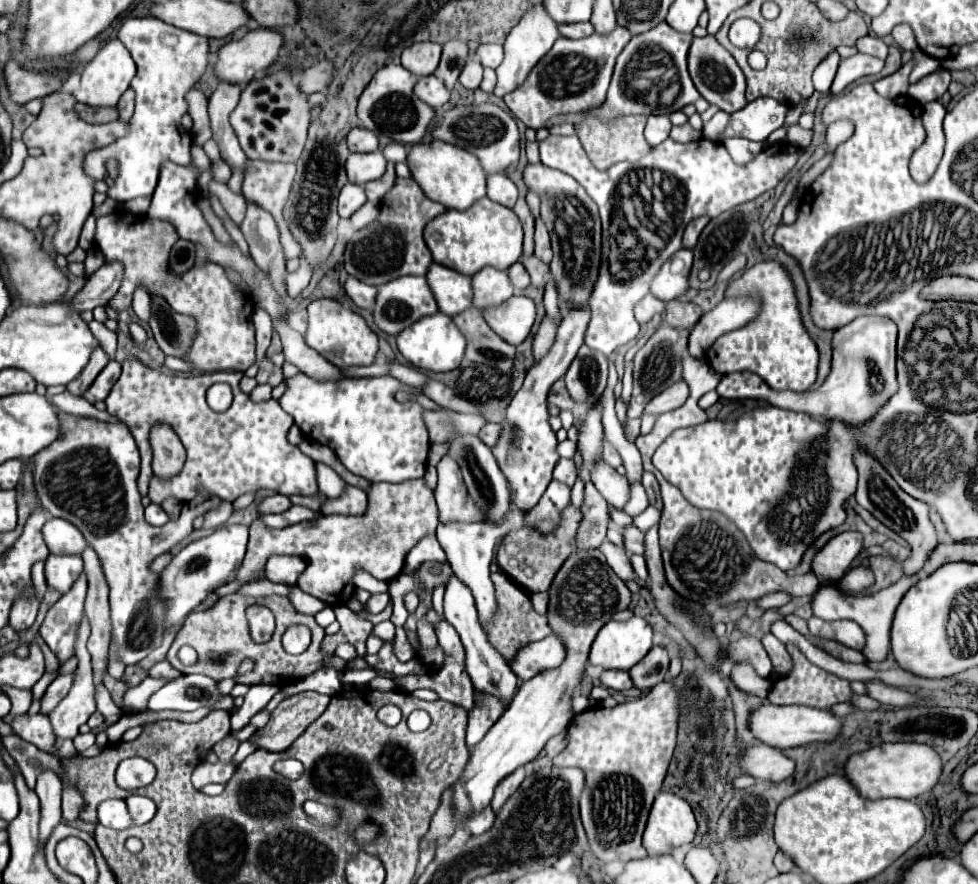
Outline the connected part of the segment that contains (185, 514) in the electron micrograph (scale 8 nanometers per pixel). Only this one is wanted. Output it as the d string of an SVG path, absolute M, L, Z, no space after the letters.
M59 413L61 417L61 437L59 441L51 443L51 447L45 447L43 451L39 451L35 457L33 457L33 473L35 473L35 489L37 489L37 495L39 495L39 501L43 503L43 507L53 515L53 517L61 517L61 519L67 519L71 521L81 533L83 537L87 539L87 543L97 551L101 563L103 563L103 571L107 575L107 583L109 583L109 603L111 603L111 641L117 645L117 659L123 663L123 665L135 665L139 663L141 659L145 659L155 647L161 645L161 639L163 639L163 603L159 603L159 599L155 599L155 573L149 571L149 563L161 555L161 553L167 553L173 545L177 545L183 537L187 537L189 533L193 531L193 519L197 515L203 515L205 511L213 509L215 505L219 505L219 497L215 495L207 495L207 491L199 489L199 499L183 503L182 510L177 521L169 520L163 527L151 527L145 517L143 517L143 505L141 505L141 495L137 491L137 475L139 475L139 465L141 465L141 457L139 457L139 449L137 449L137 443L129 431L129 427L125 423L101 423L101 421L95 421L95 419L85 419L85 417L75 417L75 415L67 415L67 413Z

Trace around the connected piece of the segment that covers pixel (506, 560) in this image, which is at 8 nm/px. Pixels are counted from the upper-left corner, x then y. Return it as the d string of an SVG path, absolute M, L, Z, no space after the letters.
M569 505L567 511L563 513L563 521L557 527L557 531L553 531L549 535L541 535L539 531L529 529L529 527L511 531L503 539L503 543L497 551L499 567L505 571L505 575L509 575L517 585L527 589L529 593L549 591L557 571L565 563L565 559L575 551L575 533L577 533L579 523L581 523L581 511L575 509L573 505Z

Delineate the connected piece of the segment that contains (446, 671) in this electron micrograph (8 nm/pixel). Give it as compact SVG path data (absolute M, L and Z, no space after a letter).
M443 621L439 627L437 627L437 639L439 643L445 647L445 653L447 653L447 659L445 659L445 667L441 671L433 675L405 675L405 677L399 677L395 679L397 687L399 689L405 689L405 691L415 691L419 687L425 687L425 689L433 689L439 699L443 701L449 701L449 703L457 703L461 707L467 707L467 711L471 711L473 707L473 685L471 685L471 679L467 679L467 671L465 671L465 651L463 651L463 645L461 645L461 639L457 635L457 631L453 629L453 625L449 625L447 621Z

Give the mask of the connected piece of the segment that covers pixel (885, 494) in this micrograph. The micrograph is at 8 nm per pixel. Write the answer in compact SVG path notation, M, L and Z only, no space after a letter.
M857 451L855 453L855 463L859 469L859 487L855 493L857 503L867 509L873 517L877 517L883 525L887 525L889 529L893 529L897 535L901 535L913 549L911 557L905 561L905 575L915 575L921 571L923 563L927 561L927 555L935 549L937 541L937 533L935 527L929 519L929 507L923 501L917 501L915 497L907 495L893 479L891 475L887 475L887 471L883 471L883 467L879 467L879 463L875 463L875 459L871 459L871 455L867 455L865 451Z

